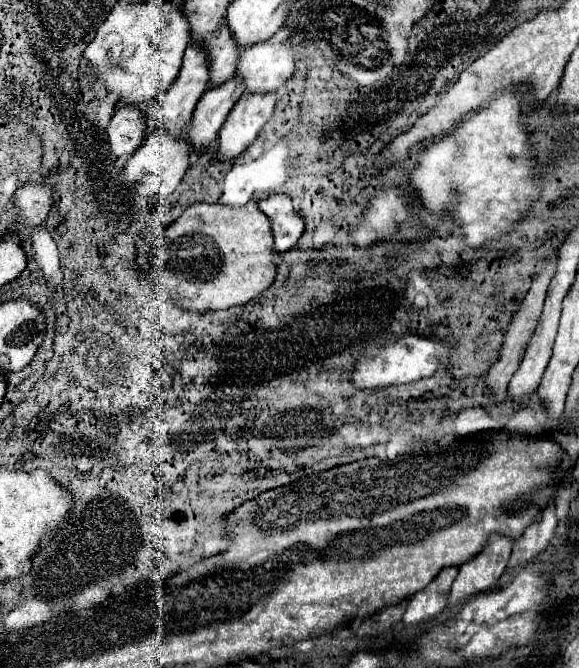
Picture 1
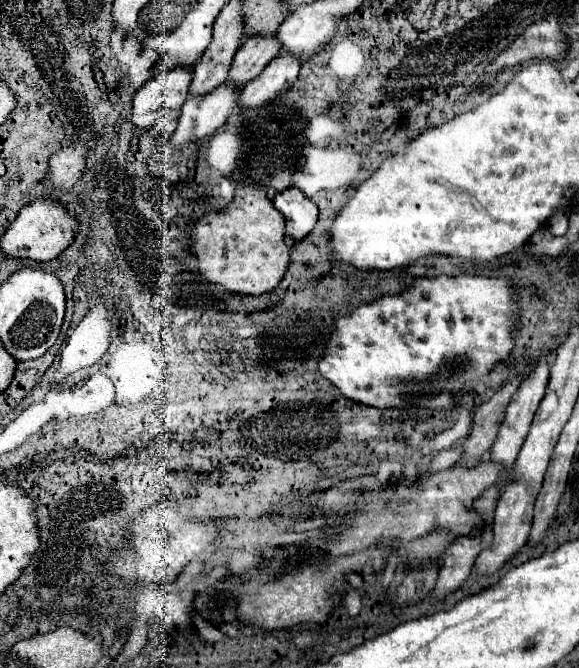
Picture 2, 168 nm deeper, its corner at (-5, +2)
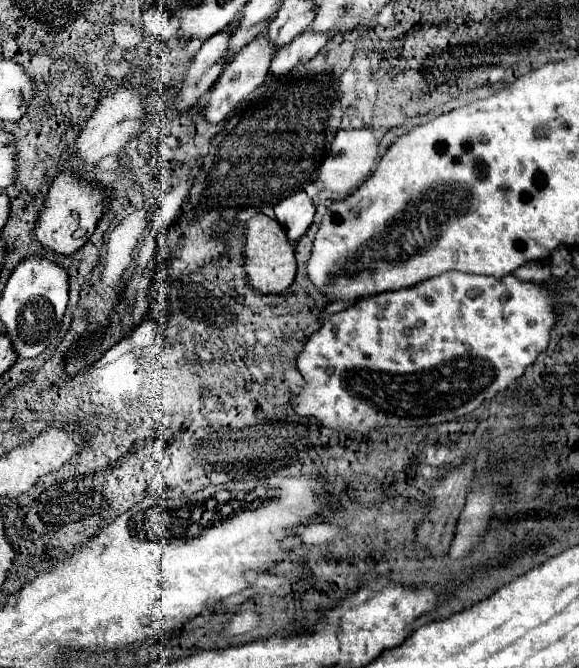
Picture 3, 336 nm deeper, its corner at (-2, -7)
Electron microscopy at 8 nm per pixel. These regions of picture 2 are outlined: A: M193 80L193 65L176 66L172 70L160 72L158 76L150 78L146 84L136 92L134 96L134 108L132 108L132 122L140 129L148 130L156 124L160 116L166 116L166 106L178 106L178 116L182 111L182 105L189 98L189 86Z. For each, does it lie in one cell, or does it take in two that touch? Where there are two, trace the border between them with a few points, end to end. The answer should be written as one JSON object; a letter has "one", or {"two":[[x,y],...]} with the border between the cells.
{"A":"one"}

